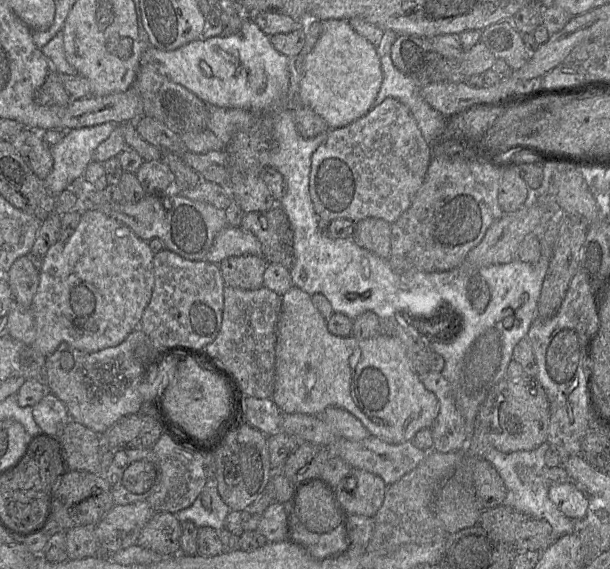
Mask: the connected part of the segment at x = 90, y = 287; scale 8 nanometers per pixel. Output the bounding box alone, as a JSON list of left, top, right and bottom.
[31,209,154,357]

